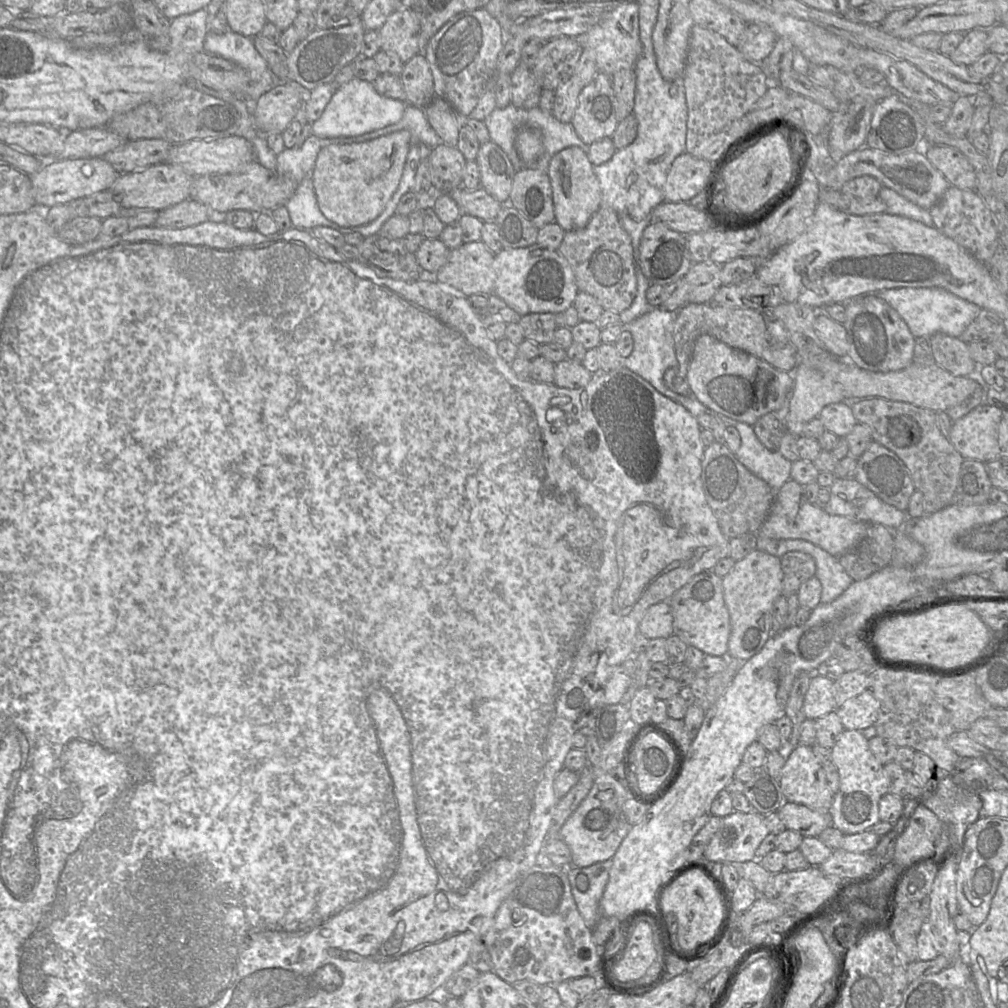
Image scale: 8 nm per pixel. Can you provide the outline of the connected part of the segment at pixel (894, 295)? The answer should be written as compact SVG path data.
M901 287L901 288L892 288L887 290L880 290L872 292L867 295L875 295L878 298L884 300L888 303L899 316L907 324L911 334L914 338L927 337L929 338L935 333L944 333L952 337L959 337L967 328L967 326L979 315L982 310L978 305L971 303L967 300L959 298L958 296L946 291L942 288L936 287L923 287L923 288L910 288L910 287Z

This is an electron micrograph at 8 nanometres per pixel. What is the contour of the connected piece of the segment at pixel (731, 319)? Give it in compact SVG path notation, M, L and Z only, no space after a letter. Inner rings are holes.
M714 303L684 305L677 311L673 326L674 350L678 362L674 384L680 384L686 378L694 343L703 334L760 358L778 370L793 373L797 366L797 349L790 343L779 348L771 347L766 340L767 322L764 314L751 309L728 308Z

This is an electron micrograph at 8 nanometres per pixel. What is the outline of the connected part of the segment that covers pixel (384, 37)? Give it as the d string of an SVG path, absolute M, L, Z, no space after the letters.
M412 8L392 12L378 30L380 50L393 52L403 63L420 53L420 20Z

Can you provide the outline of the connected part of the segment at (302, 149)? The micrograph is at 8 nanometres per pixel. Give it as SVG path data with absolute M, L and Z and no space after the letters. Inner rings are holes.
M311 135L299 147L285 147L281 153L276 155L276 172L284 177L294 179L297 183L300 183L306 177L312 177L317 154L323 147L330 144L332 144L332 139Z

